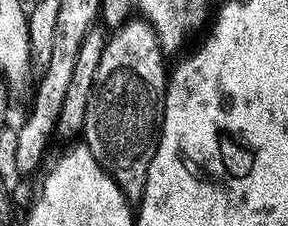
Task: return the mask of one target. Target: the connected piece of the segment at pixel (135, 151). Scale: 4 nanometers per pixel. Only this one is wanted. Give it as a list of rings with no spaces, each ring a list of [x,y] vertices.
[[[143,17],[129,19],[107,36],[98,73],[94,73],[94,89],[90,89],[90,97],[86,101],[83,146],[94,153],[94,161],[98,161],[102,169],[110,173],[118,189],[122,189],[124,196],[133,205],[139,204],[140,198],[144,196],[146,173],[156,152],[156,143],[160,140],[160,123],[164,120],[164,95],[168,91],[169,77],[166,67],[164,71],[164,59],[166,52],[160,48],[152,26]]]

